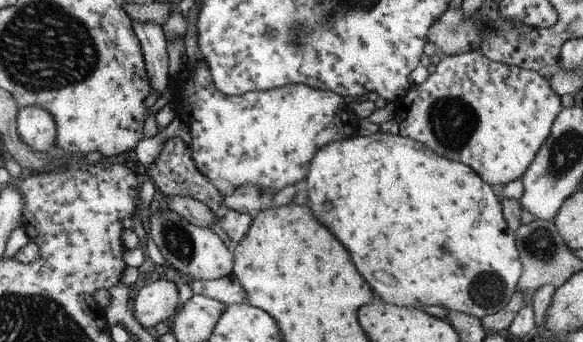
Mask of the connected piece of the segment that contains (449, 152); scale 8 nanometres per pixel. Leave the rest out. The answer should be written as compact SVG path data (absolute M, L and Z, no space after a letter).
M476 50L443 57L435 72L425 82L411 85L397 106L395 119L400 135L421 142L439 156L467 164L491 186L522 178L551 134L555 118L562 109L561 97L540 73L491 60Z

